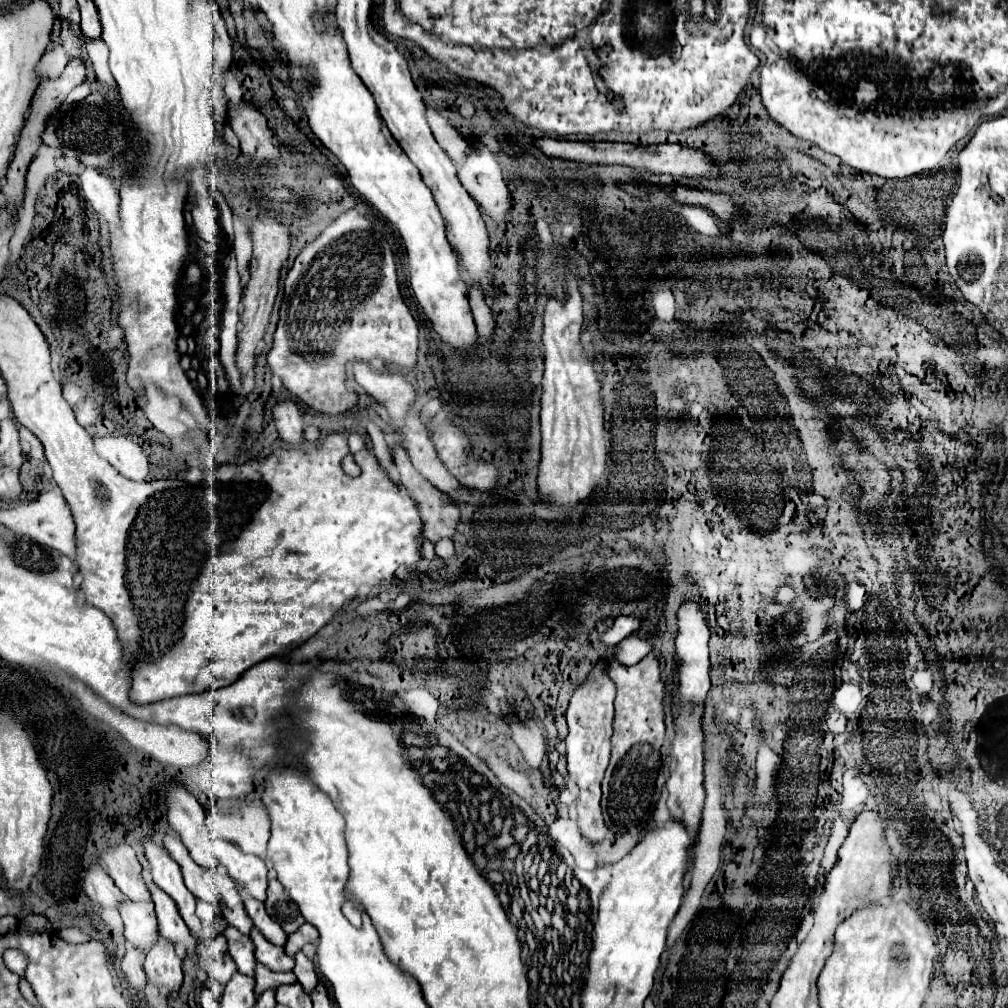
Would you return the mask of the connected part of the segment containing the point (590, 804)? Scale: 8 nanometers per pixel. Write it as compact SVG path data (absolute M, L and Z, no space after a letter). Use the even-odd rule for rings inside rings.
M599 662L583 688L577 688L569 708L567 708L567 724L569 734L565 738L567 746L567 776L577 784L579 794L575 800L575 822L581 832L581 836L589 842L601 842L601 840L615 840L615 834L603 824L601 816L601 780L605 774L605 768L611 758L611 722L613 722L613 700L615 700L615 686L611 680L607 680L607 662Z

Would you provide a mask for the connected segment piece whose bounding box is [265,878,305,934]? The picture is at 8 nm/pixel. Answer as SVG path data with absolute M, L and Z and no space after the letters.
M277 878L269 880L267 886L267 900L265 900L265 908L267 914L287 932L295 932L305 920L299 912L299 908L293 904L293 900L287 896L283 884Z

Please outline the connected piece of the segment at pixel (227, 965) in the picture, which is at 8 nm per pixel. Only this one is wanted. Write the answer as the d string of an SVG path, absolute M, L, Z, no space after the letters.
M217 934L211 942L205 944L203 954L199 956L199 966L217 982L225 984L235 972L235 962L231 960L231 956L227 954L227 942L225 936Z

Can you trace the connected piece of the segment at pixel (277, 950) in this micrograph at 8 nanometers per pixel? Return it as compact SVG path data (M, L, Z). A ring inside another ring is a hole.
M251 928L251 934L249 936L251 936L253 944L255 944L255 958L257 958L257 962L265 964L267 968L271 968L275 972L289 972L293 968L295 960L289 958L283 952L281 946L275 946L275 944L267 942L263 938L263 934L259 930L255 930L255 928Z

